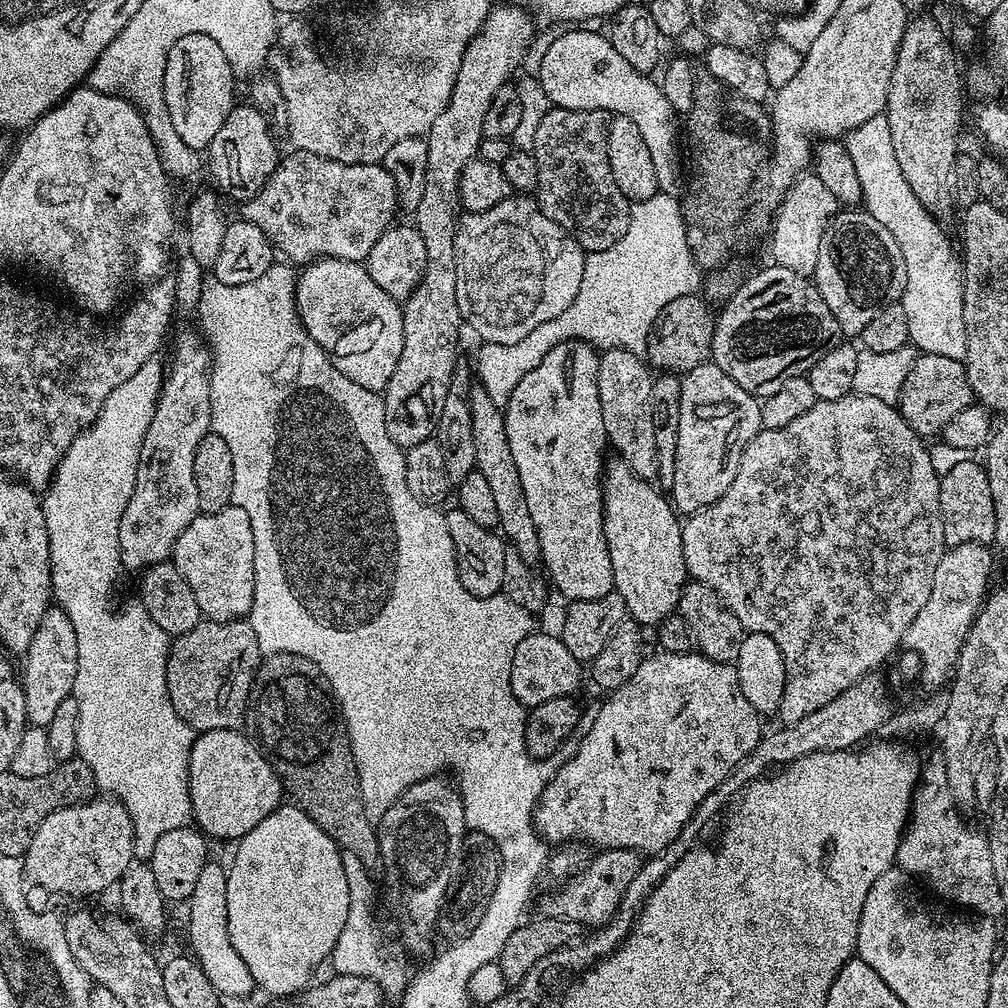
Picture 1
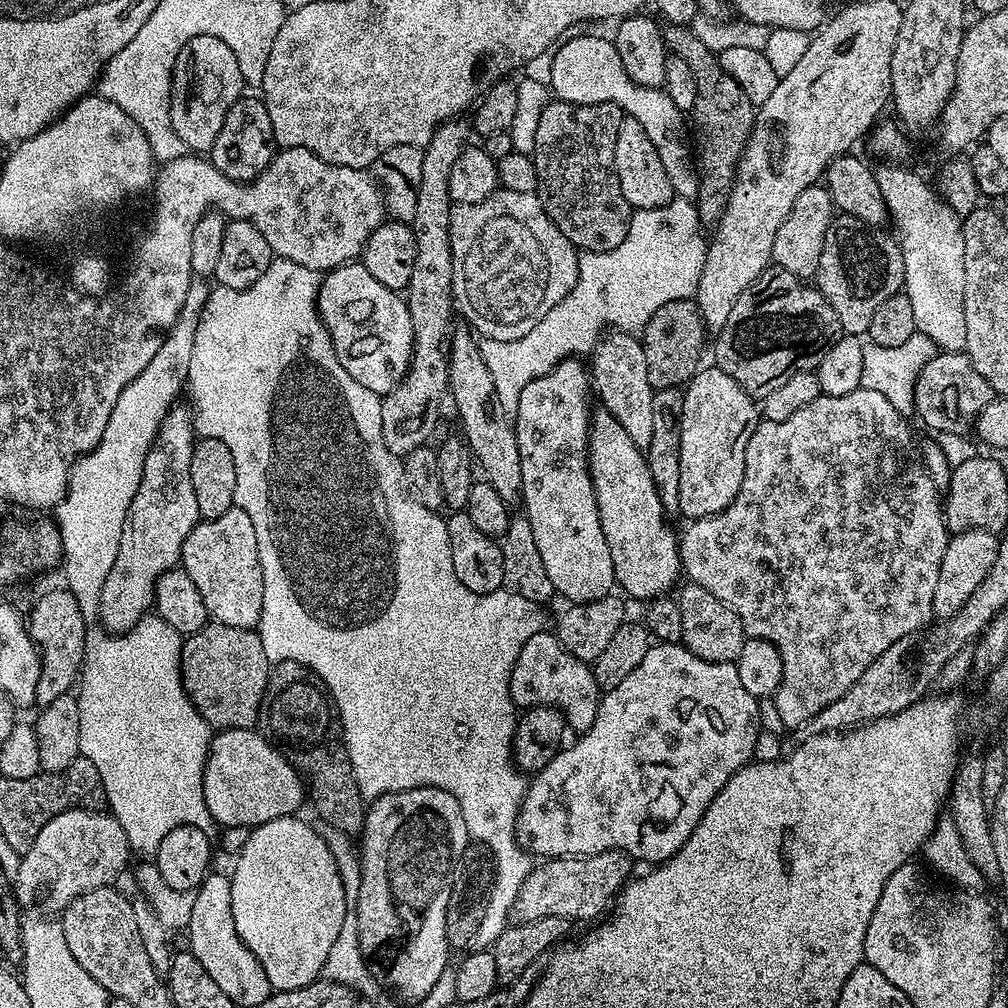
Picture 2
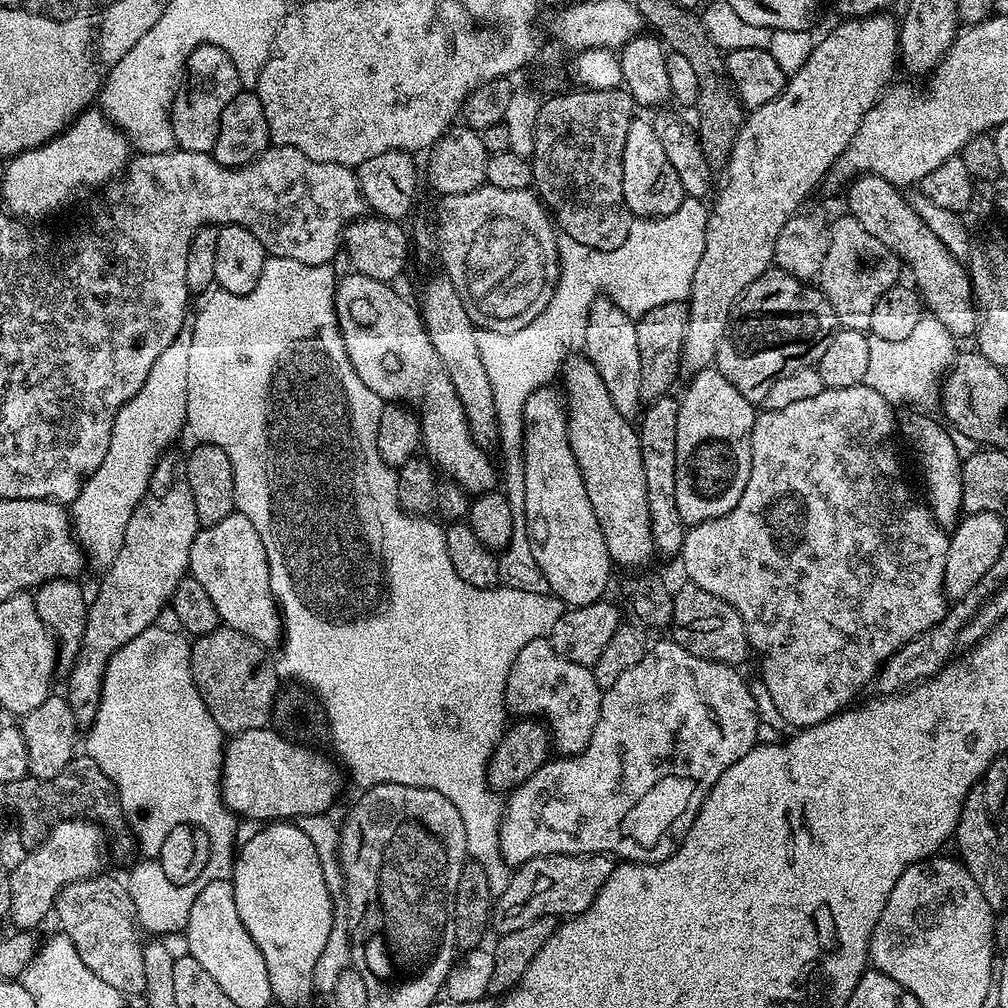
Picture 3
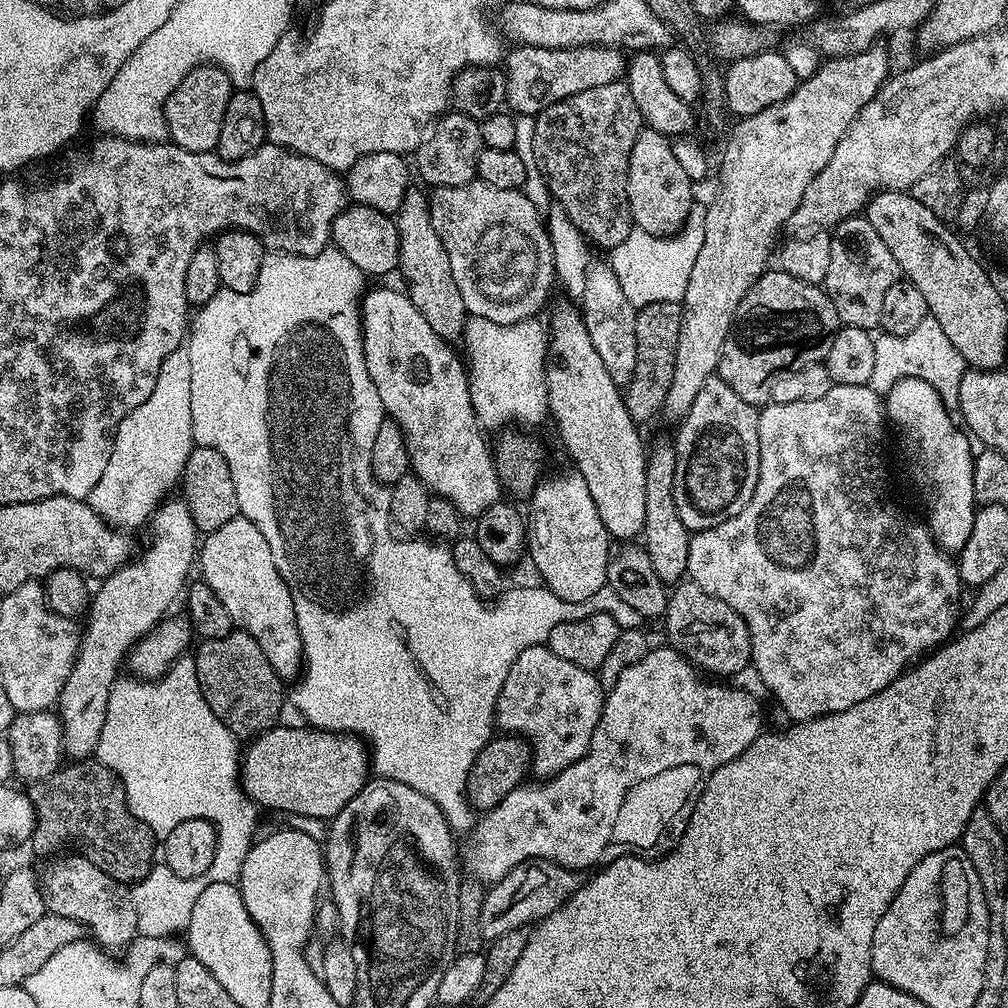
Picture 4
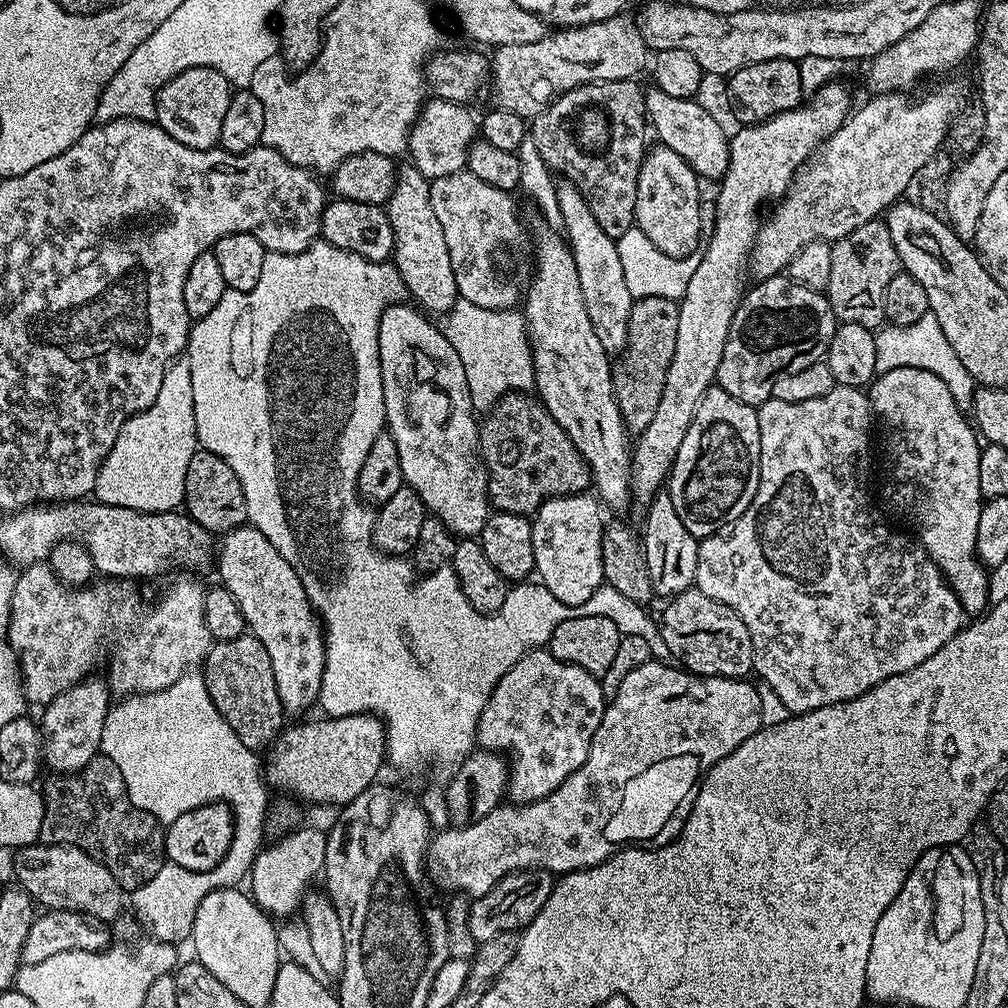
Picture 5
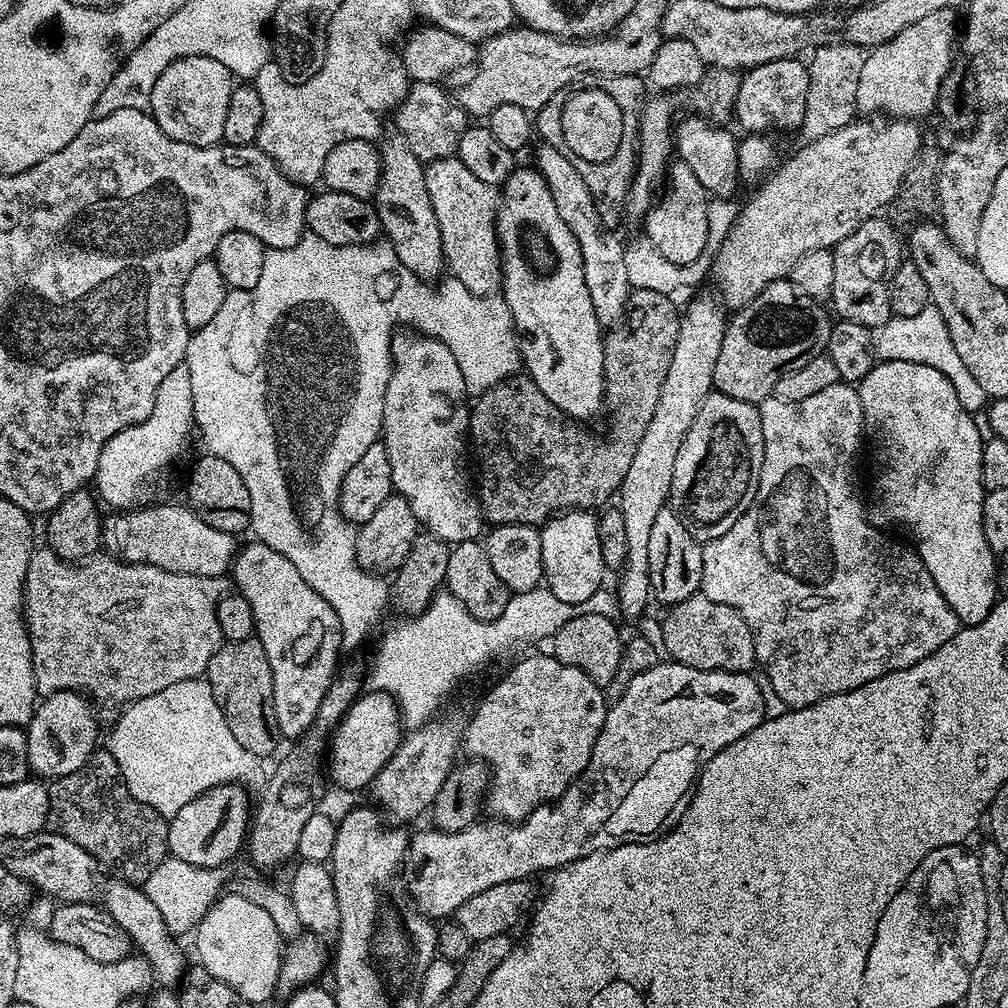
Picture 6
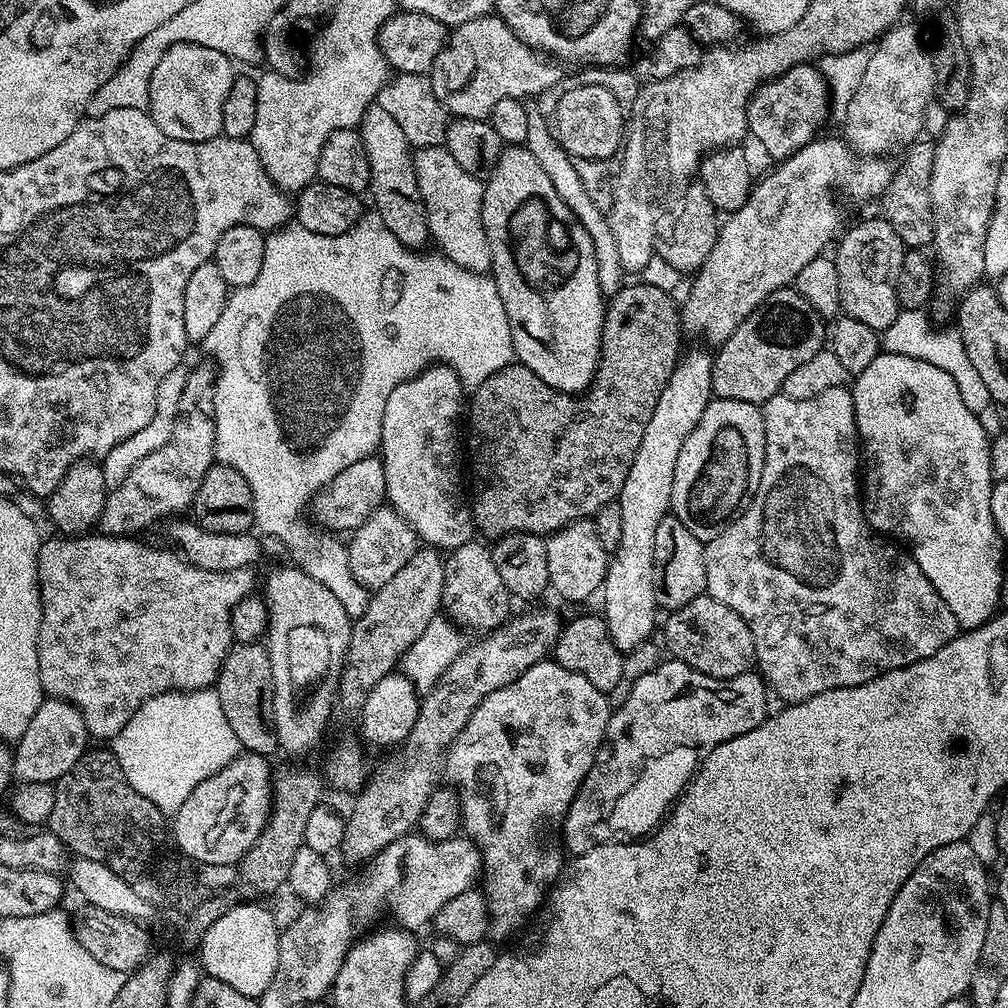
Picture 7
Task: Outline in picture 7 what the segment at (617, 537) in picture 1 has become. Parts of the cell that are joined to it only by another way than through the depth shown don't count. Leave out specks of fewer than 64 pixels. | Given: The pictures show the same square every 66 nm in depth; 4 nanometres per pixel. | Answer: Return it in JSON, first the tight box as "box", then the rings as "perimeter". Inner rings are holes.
{"box":[482,146,606,394],"perimeter":[[[523,146],[505,147],[504,153],[498,158],[496,169],[487,177],[484,185],[484,205],[482,206],[482,226],[486,230],[486,242],[490,242],[490,258],[492,266],[490,275],[496,283],[496,293],[500,299],[500,307],[506,310],[506,318],[510,322],[510,338],[512,339],[512,351],[515,359],[524,364],[546,386],[550,386],[559,392],[580,394],[587,389],[588,385],[596,378],[596,367],[600,361],[600,339],[602,338],[602,326],[604,325],[604,310],[606,298],[598,286],[598,268],[594,258],[594,242],[590,242],[590,234],[586,234],[584,227],[574,218],[570,206],[558,198],[558,190],[554,190],[554,182],[542,166],[538,166],[538,158],[530,154],[530,150]]]}

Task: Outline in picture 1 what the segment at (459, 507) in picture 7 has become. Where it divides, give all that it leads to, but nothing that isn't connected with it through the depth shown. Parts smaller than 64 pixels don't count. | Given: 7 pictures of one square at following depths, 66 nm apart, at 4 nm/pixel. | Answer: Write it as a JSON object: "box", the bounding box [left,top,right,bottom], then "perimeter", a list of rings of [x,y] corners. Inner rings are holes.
{"box":[296,258,404,393],"perimeter":[[[321,258],[311,261],[299,273],[296,282],[296,313],[305,330],[322,346],[322,350],[334,362],[346,378],[358,382],[371,392],[383,393],[384,387],[390,382],[390,374],[398,366],[398,358],[402,356],[404,341],[404,314],[401,305],[374,278],[370,278],[367,267],[355,260],[329,260]]]}

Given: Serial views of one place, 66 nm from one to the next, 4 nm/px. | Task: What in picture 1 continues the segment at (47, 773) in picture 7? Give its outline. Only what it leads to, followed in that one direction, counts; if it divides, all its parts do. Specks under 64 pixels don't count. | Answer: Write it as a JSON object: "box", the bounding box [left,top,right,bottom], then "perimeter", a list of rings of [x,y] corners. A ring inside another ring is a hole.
{"box":[118,331,212,573],"perimeter":[[[199,331],[180,333],[176,341],[172,344],[172,365],[169,363],[166,368],[164,377],[164,385],[160,391],[160,397],[156,403],[154,410],[154,418],[150,418],[150,430],[146,430],[146,438],[142,442],[142,450],[138,454],[136,461],[136,481],[134,482],[134,490],[130,494],[130,498],[126,502],[126,510],[122,510],[122,518],[118,522],[118,542],[120,543],[120,563],[125,569],[128,568],[132,572],[139,573],[148,567],[149,564],[163,564],[169,559],[174,550],[174,546],[178,542],[178,534],[182,534],[182,530],[186,530],[186,526],[190,526],[190,522],[194,522],[194,518],[201,515],[200,503],[198,502],[198,486],[194,486],[194,450],[198,446],[198,442],[211,429],[212,411],[210,410],[210,386],[208,385],[208,373],[210,371],[210,352],[206,347],[205,341],[202,339]]]}

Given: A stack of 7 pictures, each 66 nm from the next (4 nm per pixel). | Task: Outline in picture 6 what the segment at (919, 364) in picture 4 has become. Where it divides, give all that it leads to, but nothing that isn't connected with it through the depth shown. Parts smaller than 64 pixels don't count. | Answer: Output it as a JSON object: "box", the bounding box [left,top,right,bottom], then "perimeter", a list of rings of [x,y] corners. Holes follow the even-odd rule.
{"box":[876,304,988,414],"perimeter":[[[929,304],[918,312],[918,314],[908,316],[893,316],[881,327],[876,334],[876,355],[880,360],[918,362],[920,365],[932,366],[936,370],[941,370],[951,380],[951,385],[955,388],[958,402],[963,408],[973,414],[983,411],[988,402],[988,397],[982,386],[974,379],[974,374],[970,373],[962,358],[958,355],[958,350],[954,347],[954,342],[950,339],[950,332],[946,329],[945,319],[935,305]]]}

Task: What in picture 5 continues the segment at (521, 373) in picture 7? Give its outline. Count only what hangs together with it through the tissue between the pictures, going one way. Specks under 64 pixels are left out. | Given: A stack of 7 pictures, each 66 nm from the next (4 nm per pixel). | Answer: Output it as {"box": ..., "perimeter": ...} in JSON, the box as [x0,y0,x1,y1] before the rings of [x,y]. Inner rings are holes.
{"box":[478,296,679,517],"perimeter":[[[641,296],[633,303],[628,345],[619,353],[612,369],[612,393],[629,433],[639,434],[646,430],[658,411],[662,388],[666,386],[666,370],[670,370],[670,362],[674,358],[674,342],[678,342],[679,313],[677,301],[661,296]],[[528,394],[506,395],[488,409],[478,427],[480,455],[488,471],[488,503],[495,511],[531,517],[546,500],[552,500],[555,496],[574,496],[583,493],[591,485],[592,474],[588,471],[588,464],[580,457],[566,430],[554,422],[539,399]]]}

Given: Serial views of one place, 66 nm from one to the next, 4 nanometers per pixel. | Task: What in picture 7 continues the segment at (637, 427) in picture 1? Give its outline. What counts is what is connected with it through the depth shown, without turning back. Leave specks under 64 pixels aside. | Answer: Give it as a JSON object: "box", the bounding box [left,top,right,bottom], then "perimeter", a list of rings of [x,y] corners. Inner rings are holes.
{"box":[523,106,626,298],"perimeter":[[[532,106],[528,109],[528,118],[530,123],[528,123],[526,142],[523,147],[528,148],[530,154],[534,154],[534,158],[538,158],[538,166],[542,166],[542,170],[546,170],[546,174],[550,177],[550,182],[554,182],[554,190],[558,190],[558,198],[562,198],[562,202],[566,202],[566,206],[570,206],[574,218],[578,218],[578,222],[584,227],[586,234],[590,234],[590,242],[594,242],[598,286],[605,297],[611,298],[622,287],[626,273],[618,258],[618,246],[614,243],[614,234],[610,231],[608,217],[605,212],[598,210],[598,206],[594,206],[590,194],[586,194],[580,171],[576,168],[576,160],[558,142],[549,117],[547,120],[542,109]]]}

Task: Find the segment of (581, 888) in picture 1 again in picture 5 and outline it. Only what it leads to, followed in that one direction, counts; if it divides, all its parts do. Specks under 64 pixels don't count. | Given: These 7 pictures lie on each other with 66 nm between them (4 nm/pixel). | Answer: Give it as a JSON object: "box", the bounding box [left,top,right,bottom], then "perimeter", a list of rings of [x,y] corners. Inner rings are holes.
{"box":[468,868,554,945],"perimeter":[[[528,868],[524,872],[511,872],[504,876],[484,896],[475,897],[468,905],[470,934],[474,934],[477,945],[490,938],[498,938],[503,932],[519,933],[546,906],[554,883],[553,873],[544,868]]]}

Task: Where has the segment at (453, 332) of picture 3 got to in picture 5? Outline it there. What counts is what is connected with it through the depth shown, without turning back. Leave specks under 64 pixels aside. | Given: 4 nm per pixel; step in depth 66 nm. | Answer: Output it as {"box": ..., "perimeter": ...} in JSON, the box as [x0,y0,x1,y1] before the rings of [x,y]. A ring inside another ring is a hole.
{"box":[386,162,458,314],"perimeter":[[[411,162],[399,165],[396,185],[386,211],[390,218],[390,230],[394,230],[391,259],[407,293],[425,313],[447,314],[458,302],[454,266],[450,266],[450,249],[446,246],[446,237],[442,234],[438,218],[434,218],[434,206],[430,206],[430,182]]]}

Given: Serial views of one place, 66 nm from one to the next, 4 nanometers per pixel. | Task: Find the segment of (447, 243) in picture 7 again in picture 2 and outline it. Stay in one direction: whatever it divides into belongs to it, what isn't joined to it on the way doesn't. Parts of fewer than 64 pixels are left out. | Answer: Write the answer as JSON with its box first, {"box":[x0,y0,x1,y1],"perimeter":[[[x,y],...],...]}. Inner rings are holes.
{"box":[448,188,580,340],"perimeter":[[[500,188],[498,194],[487,196],[482,202],[453,204],[448,234],[455,311],[460,311],[467,327],[473,333],[481,332],[484,340],[513,340],[530,334],[542,314],[562,302],[580,276],[577,249],[552,224],[535,192],[518,194],[518,190]]]}

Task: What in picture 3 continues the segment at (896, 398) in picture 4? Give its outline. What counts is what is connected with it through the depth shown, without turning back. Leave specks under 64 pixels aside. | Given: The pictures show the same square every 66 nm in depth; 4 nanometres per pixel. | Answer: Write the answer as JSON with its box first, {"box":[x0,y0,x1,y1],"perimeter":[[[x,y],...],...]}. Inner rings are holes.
{"box":[902,412,962,530],"perimeter":[[[912,412],[905,420],[903,417],[902,436],[908,439],[908,444],[912,447],[917,462],[920,463],[920,472],[924,475],[924,488],[928,491],[926,503],[932,509],[933,518],[940,523],[941,528],[951,530],[962,519],[962,474],[960,473],[962,452],[956,449],[956,444],[952,441],[953,433],[939,419],[937,420]]]}

